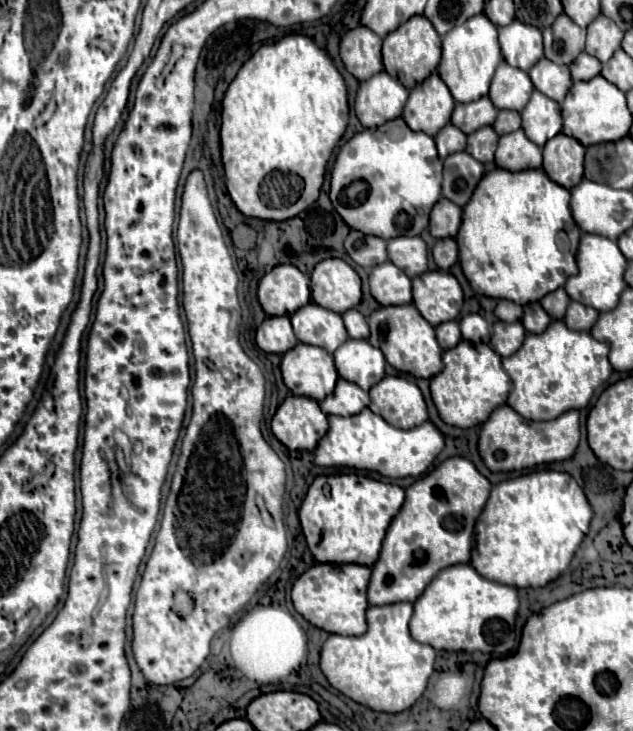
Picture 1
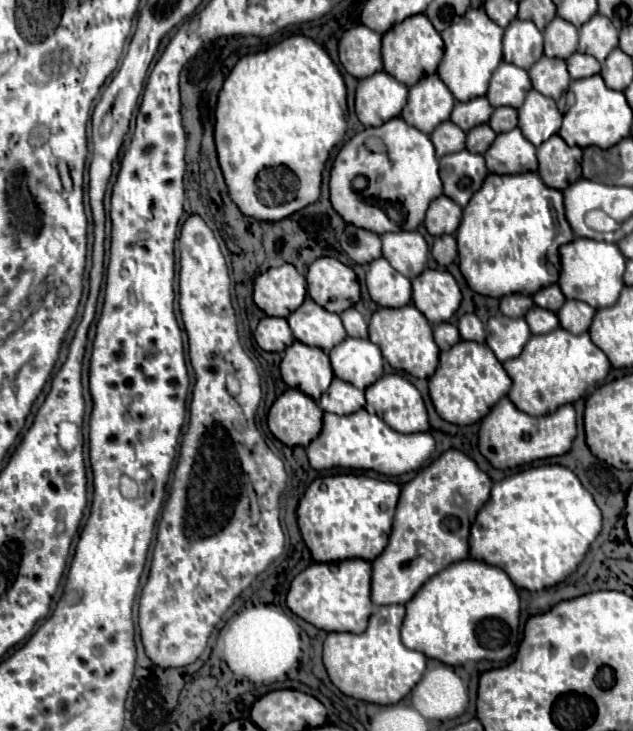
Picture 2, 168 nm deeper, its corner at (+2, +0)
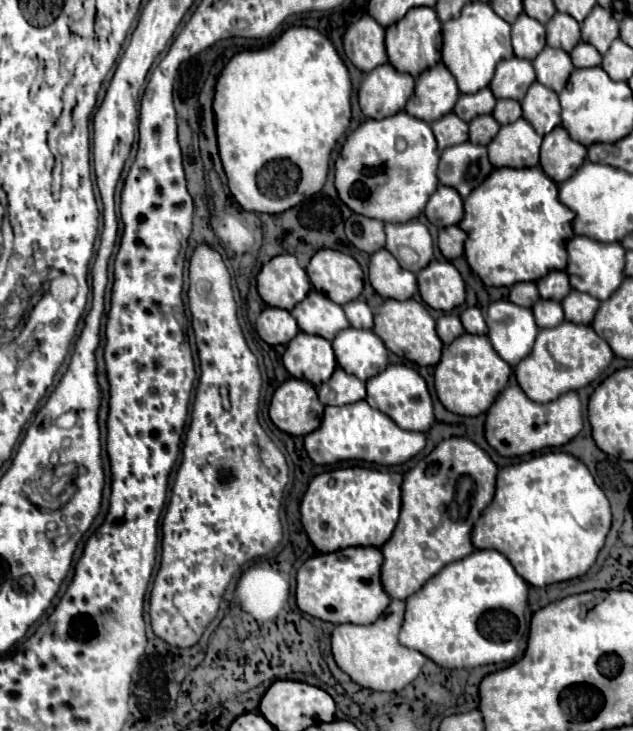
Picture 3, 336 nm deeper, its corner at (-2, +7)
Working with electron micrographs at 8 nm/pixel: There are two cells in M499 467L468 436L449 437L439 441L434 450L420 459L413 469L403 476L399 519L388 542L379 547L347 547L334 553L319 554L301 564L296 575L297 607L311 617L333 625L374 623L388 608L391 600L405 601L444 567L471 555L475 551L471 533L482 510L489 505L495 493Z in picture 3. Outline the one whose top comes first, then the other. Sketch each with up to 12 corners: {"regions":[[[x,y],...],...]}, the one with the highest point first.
{"regions":[[[468,436],[403,476],[381,583],[405,601],[475,551],[499,467]],[[379,547],[317,553],[297,607],[333,625],[374,623],[391,602]]]}

